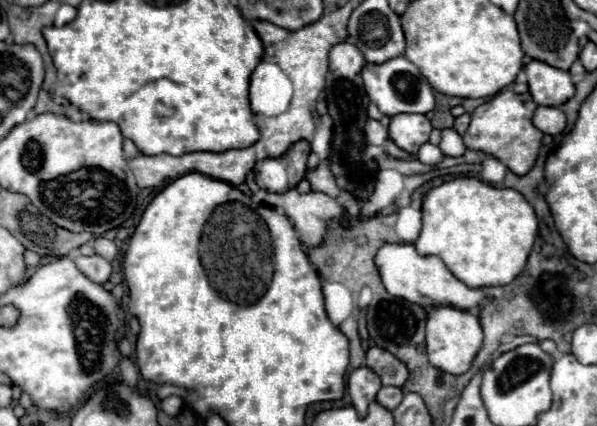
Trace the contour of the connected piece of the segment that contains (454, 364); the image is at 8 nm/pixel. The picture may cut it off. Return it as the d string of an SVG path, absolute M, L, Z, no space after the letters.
M432 307L428 311L428 319L426 319L426 351L428 351L428 359L434 367L452 373L452 375L460 375L466 373L472 365L474 355L478 353L482 345L482 329L480 329L480 321L476 317L476 313L468 311L468 309L456 309L456 307Z

